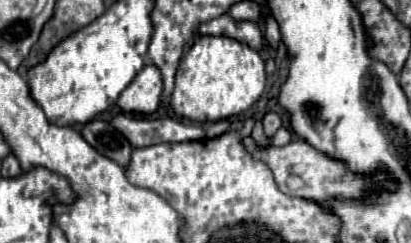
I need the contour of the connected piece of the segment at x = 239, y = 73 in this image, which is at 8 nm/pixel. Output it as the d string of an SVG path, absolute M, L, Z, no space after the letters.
M201 36L179 62L171 108L177 116L203 124L225 120L253 106L263 94L265 82L265 62L257 50L227 36Z

